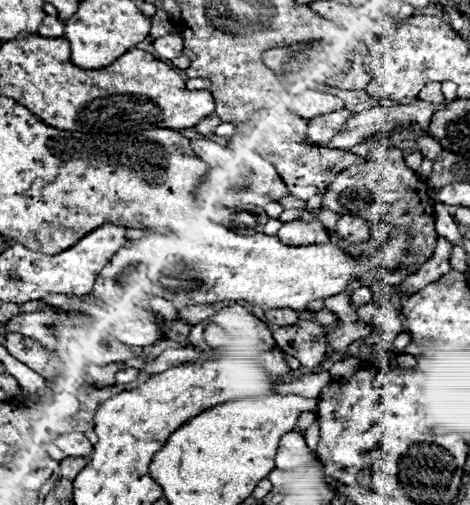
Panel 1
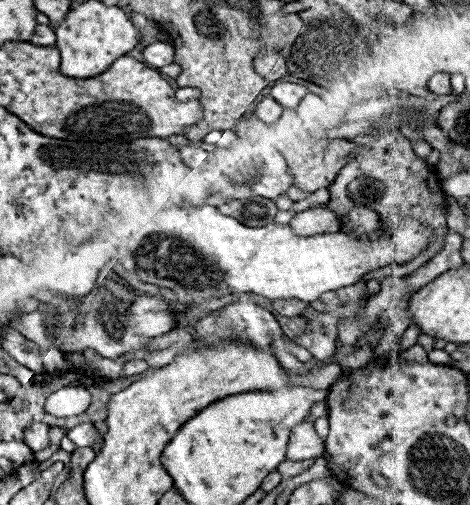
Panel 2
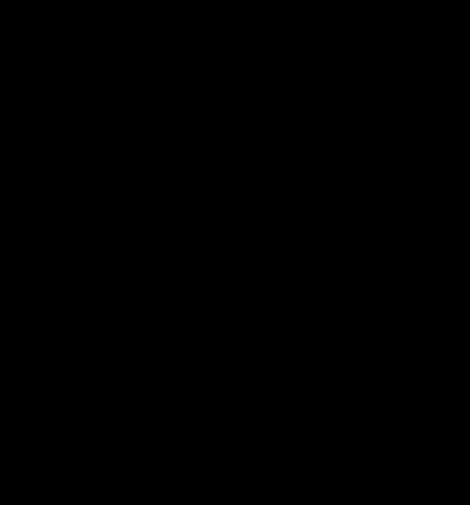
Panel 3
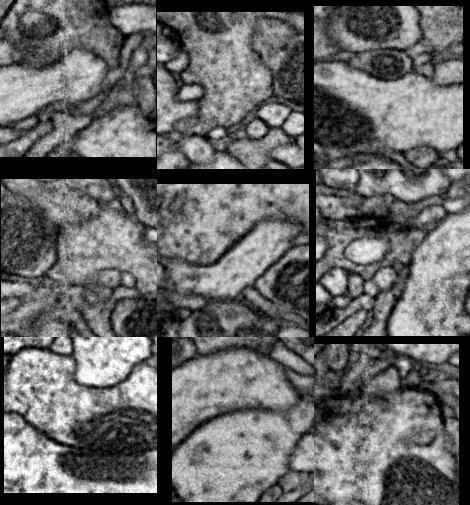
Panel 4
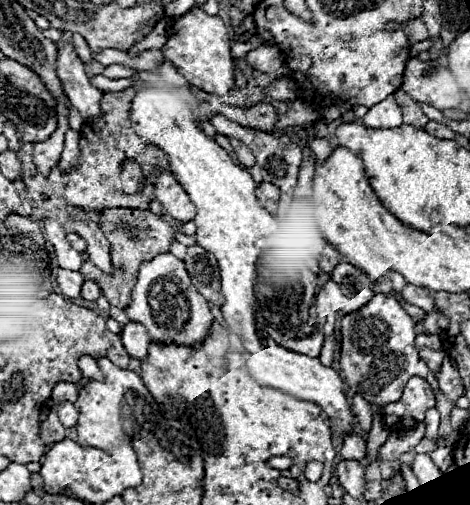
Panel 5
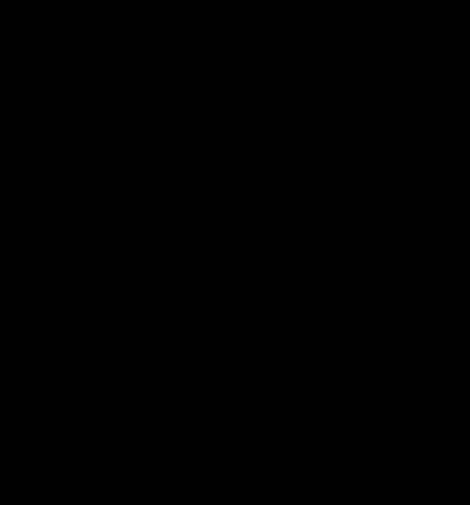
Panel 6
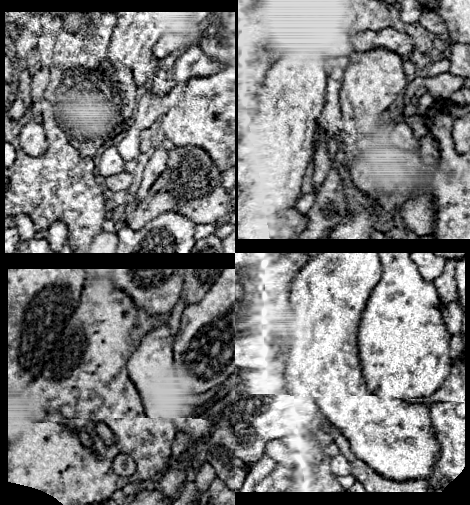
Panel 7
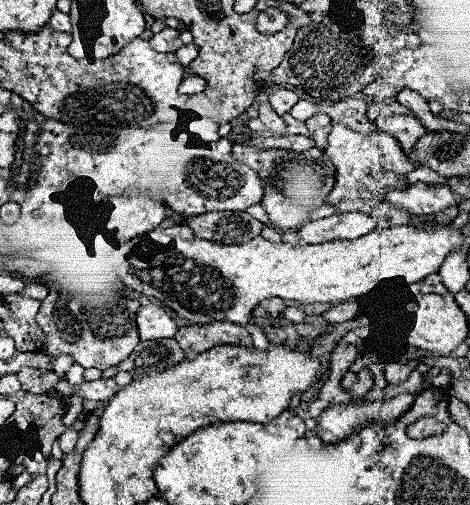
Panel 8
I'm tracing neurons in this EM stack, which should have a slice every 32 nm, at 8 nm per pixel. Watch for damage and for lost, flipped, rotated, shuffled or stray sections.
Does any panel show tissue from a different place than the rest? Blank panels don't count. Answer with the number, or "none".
none

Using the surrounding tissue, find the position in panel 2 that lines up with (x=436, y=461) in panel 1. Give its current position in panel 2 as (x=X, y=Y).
(x=446, y=452)

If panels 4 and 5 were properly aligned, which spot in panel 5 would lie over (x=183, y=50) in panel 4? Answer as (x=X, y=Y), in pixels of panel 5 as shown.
(x=53, y=392)

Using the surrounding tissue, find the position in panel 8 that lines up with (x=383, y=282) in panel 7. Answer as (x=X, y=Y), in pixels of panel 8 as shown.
(x=260, y=426)

